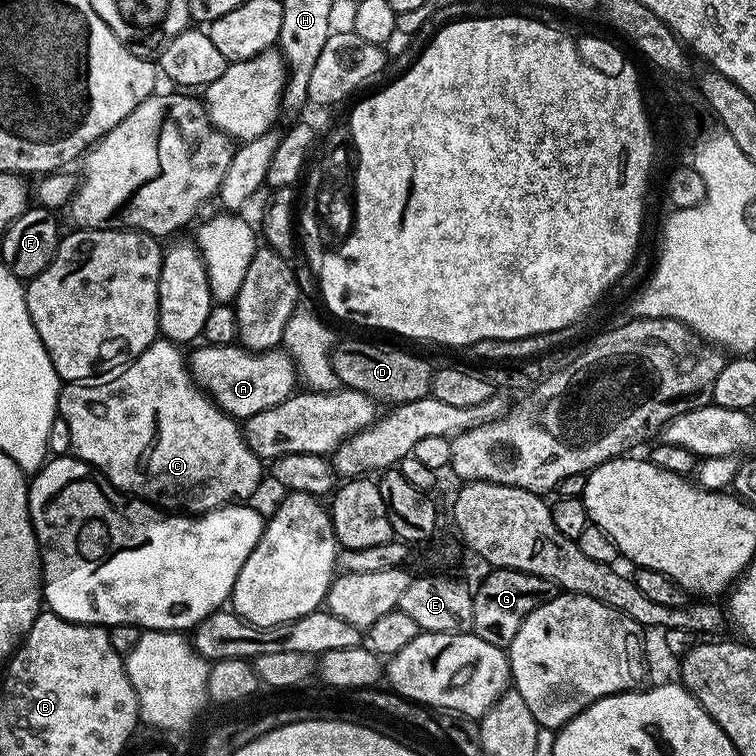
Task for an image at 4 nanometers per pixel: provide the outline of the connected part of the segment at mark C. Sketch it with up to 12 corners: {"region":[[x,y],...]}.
{"region":[[156,339],[65,383],[71,451],[117,493],[203,514],[262,461]]}

